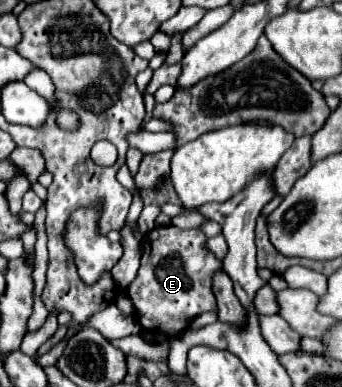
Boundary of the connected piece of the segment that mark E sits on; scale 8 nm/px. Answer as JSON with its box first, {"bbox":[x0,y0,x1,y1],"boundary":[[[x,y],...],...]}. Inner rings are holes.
{"bbox":[127,226,221,338],"boundary":[[[161,226],[147,232],[141,240],[141,268],[137,278],[127,286],[133,300],[137,320],[143,330],[173,338],[189,328],[195,316],[215,310],[215,296],[211,292],[211,274],[221,268],[221,262],[205,248],[207,236],[199,228],[179,230],[175,226]]]}

